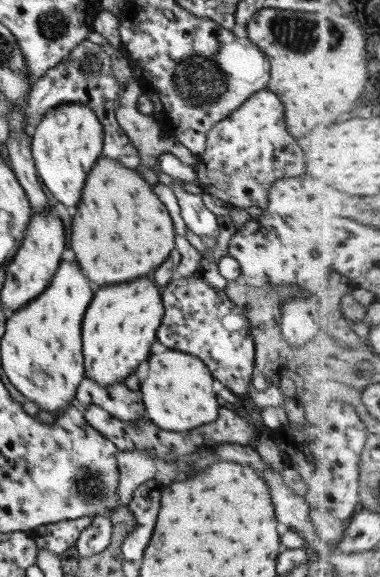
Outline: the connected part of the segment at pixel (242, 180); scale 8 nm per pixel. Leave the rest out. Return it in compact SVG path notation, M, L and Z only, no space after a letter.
M260 90L256 94L252 94L246 101L242 102L241 106L238 106L237 110L234 110L229 116L226 116L223 120L220 120L216 125L207 132L207 141L204 146L204 153L198 158L198 163L195 165L194 172L198 179L199 187L202 192L223 200L230 206L238 208L250 208L250 206L256 206L256 208L263 209L267 205L267 195L269 194L270 187L273 182L276 182L279 178L290 178L294 176L300 176L304 174L304 162L302 162L302 150L296 146L296 142L286 134L286 128L284 128L284 116L282 116L282 102L268 90Z

